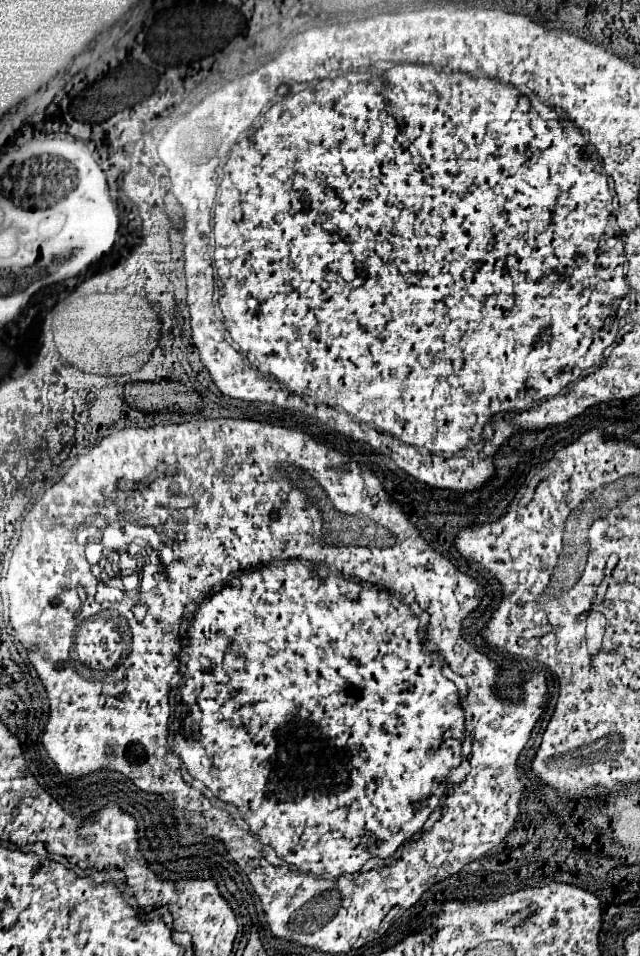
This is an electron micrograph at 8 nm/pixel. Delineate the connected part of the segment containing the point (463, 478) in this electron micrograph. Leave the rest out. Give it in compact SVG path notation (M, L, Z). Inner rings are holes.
M486 438L482 450L476 450L472 452L472 448L468 450L462 450L454 456L438 456L438 454L432 454L432 452L422 452L422 454L408 454L408 474L414 476L416 480L420 482L426 482L428 486L434 486L434 488L448 488L448 490L460 490L460 492L466 492L466 490L474 490L474 488L480 488L488 478L492 478L494 474L494 466L492 466L492 454L494 450L498 448L498 442L496 438Z

